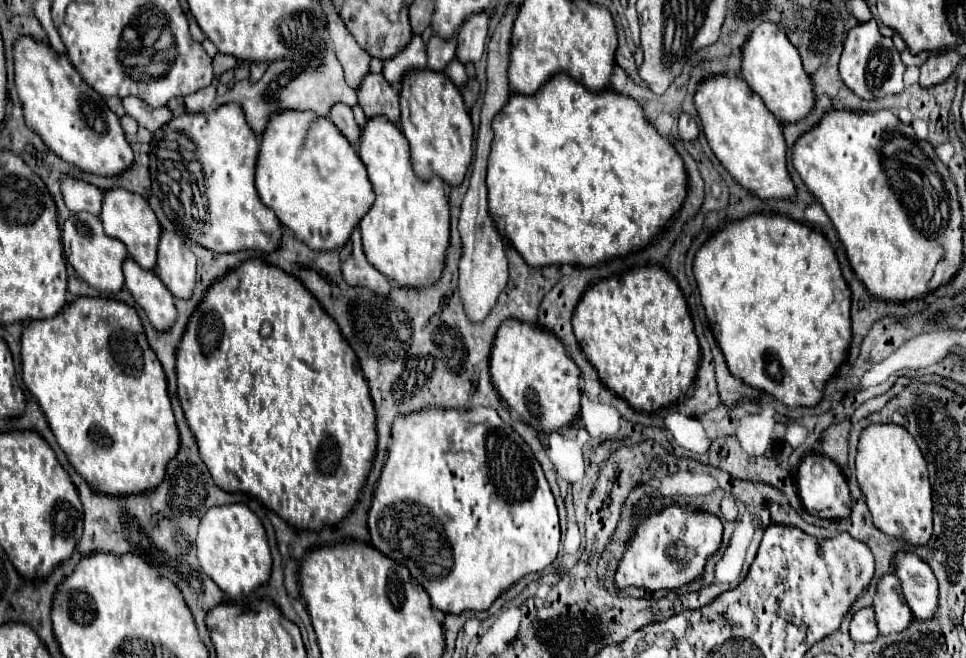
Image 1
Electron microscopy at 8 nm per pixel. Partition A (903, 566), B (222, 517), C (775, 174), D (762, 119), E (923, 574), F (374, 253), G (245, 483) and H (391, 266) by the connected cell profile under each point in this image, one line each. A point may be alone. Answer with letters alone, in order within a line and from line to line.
A E
B
C D
F H
G

